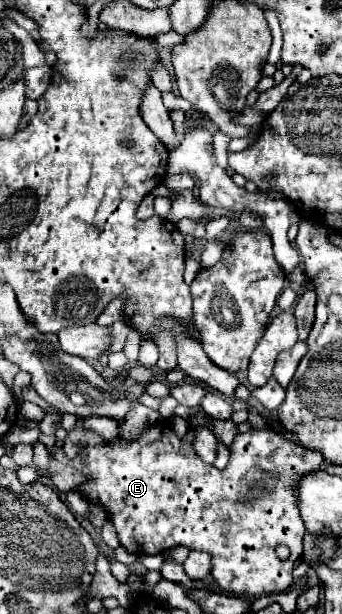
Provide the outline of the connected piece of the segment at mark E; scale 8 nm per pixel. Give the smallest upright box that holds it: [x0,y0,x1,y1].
[64,423,324,597]

